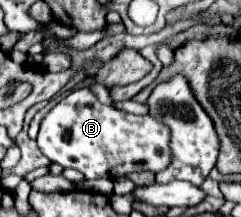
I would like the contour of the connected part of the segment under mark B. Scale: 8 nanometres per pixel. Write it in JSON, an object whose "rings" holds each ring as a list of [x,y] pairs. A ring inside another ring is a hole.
{"rings":[[[77,88],[55,104],[41,120],[39,150],[63,168],[79,170],[87,180],[127,176],[131,172],[165,170],[171,162],[169,130],[151,116],[135,116],[105,106],[89,88]]]}

